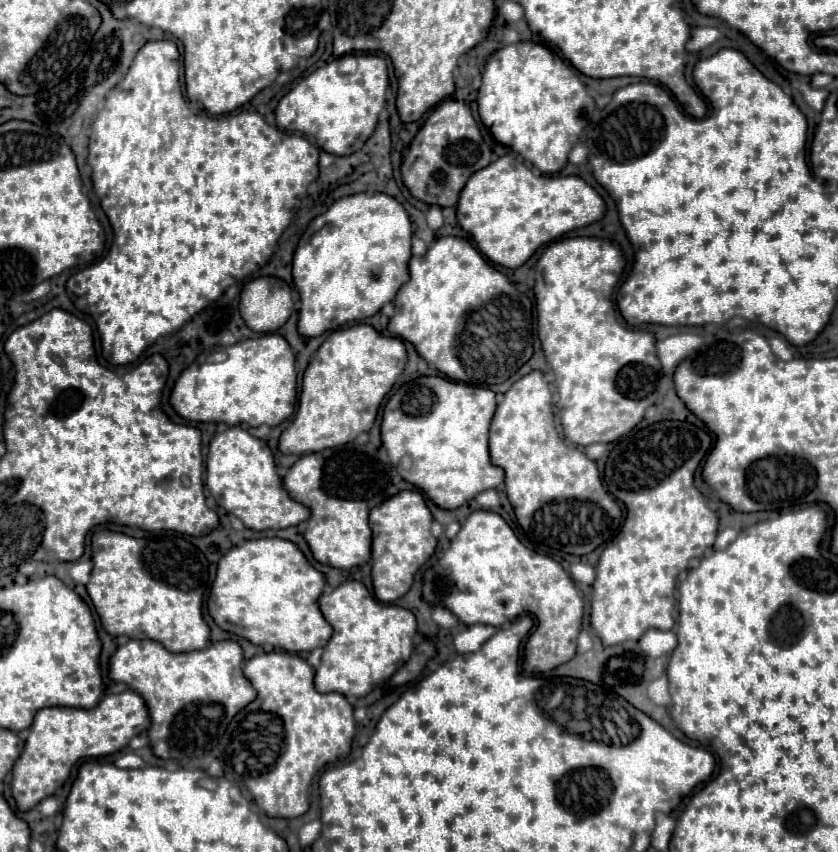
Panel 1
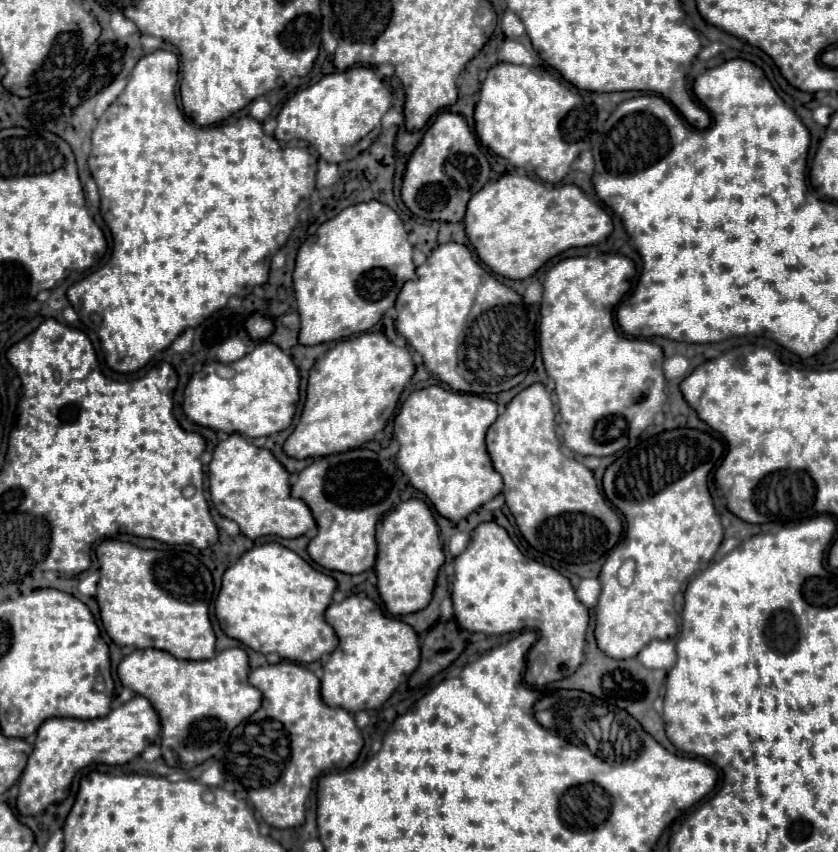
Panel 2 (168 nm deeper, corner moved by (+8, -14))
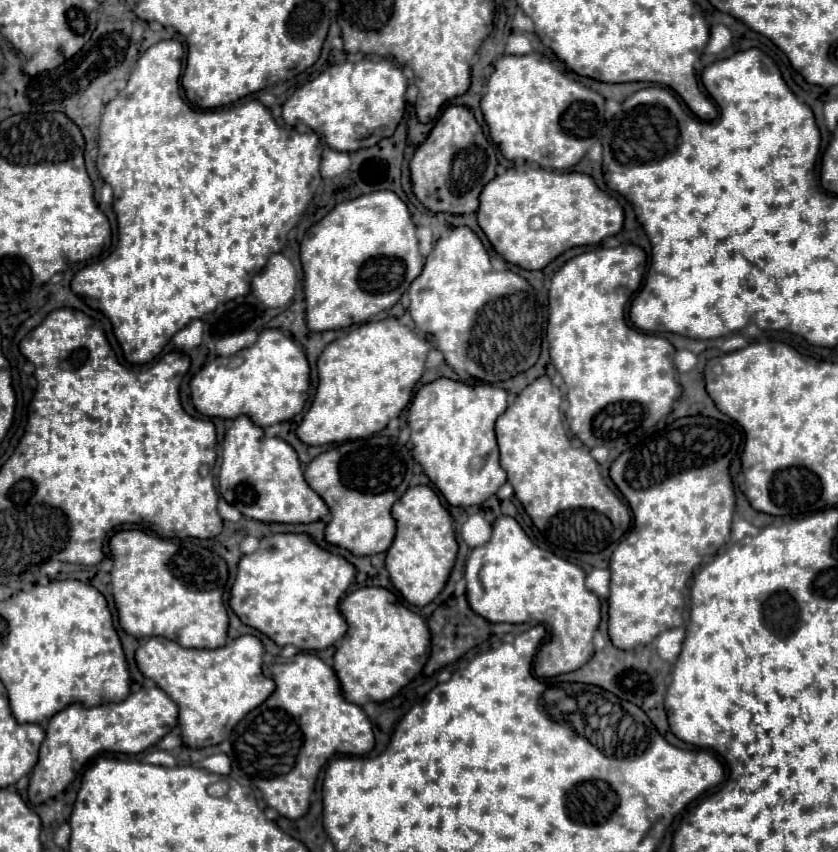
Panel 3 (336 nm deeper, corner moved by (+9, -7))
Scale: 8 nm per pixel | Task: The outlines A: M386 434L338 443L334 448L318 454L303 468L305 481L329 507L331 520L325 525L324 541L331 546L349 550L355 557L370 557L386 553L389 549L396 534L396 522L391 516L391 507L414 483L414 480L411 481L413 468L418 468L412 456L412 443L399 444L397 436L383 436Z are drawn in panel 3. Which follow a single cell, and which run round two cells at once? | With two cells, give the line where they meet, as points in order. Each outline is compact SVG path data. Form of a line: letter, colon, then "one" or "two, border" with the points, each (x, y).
A: one

